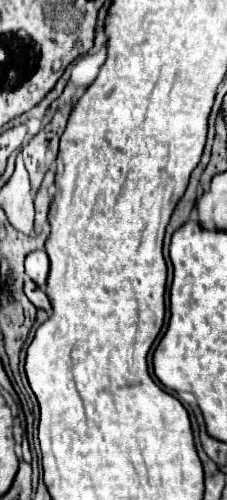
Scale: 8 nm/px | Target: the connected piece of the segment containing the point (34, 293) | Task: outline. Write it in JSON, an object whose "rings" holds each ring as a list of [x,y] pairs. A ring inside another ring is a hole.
{"rings":[[[25,277],[25,295],[31,299],[31,303],[39,309],[45,309],[47,313],[51,313],[51,305],[49,305],[49,299],[45,295],[45,291],[41,291],[37,287],[37,283],[33,283],[29,277]]]}

